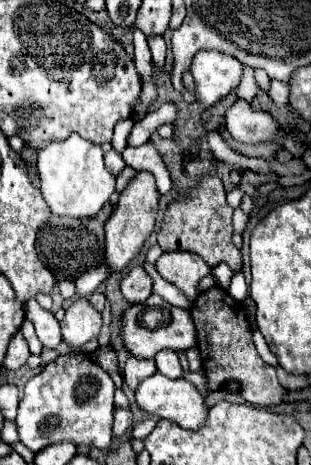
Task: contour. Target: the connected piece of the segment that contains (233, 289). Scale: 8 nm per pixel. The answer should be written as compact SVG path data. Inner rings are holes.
M241 272L231 278L229 294L231 294L235 300L239 300L239 302L243 302L243 300L247 298L247 284L245 284L245 276L243 276Z

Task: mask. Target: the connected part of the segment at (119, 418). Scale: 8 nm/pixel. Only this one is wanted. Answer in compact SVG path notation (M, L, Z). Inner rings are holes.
M115 410L115 422L113 422L113 436L123 438L133 428L133 414L131 410Z

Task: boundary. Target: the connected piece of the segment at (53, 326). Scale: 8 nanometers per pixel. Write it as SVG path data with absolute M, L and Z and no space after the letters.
M29 300L25 304L25 318L33 322L37 338L41 340L43 348L57 348L61 344L61 330L59 330L59 322L55 320L55 316L47 310L43 310L37 300Z

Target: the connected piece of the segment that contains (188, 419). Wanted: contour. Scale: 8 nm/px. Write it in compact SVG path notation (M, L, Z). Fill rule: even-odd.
M155 372L155 376L149 376L147 380L143 380L139 384L139 388L135 390L135 398L137 398L137 404L139 404L141 410L145 410L149 414L155 414L159 418L167 418L171 422L177 422L179 426L189 428L189 430L191 428L197 430L205 422L205 416L207 416L205 398L185 378L169 380L169 378L163 378L163 374Z

